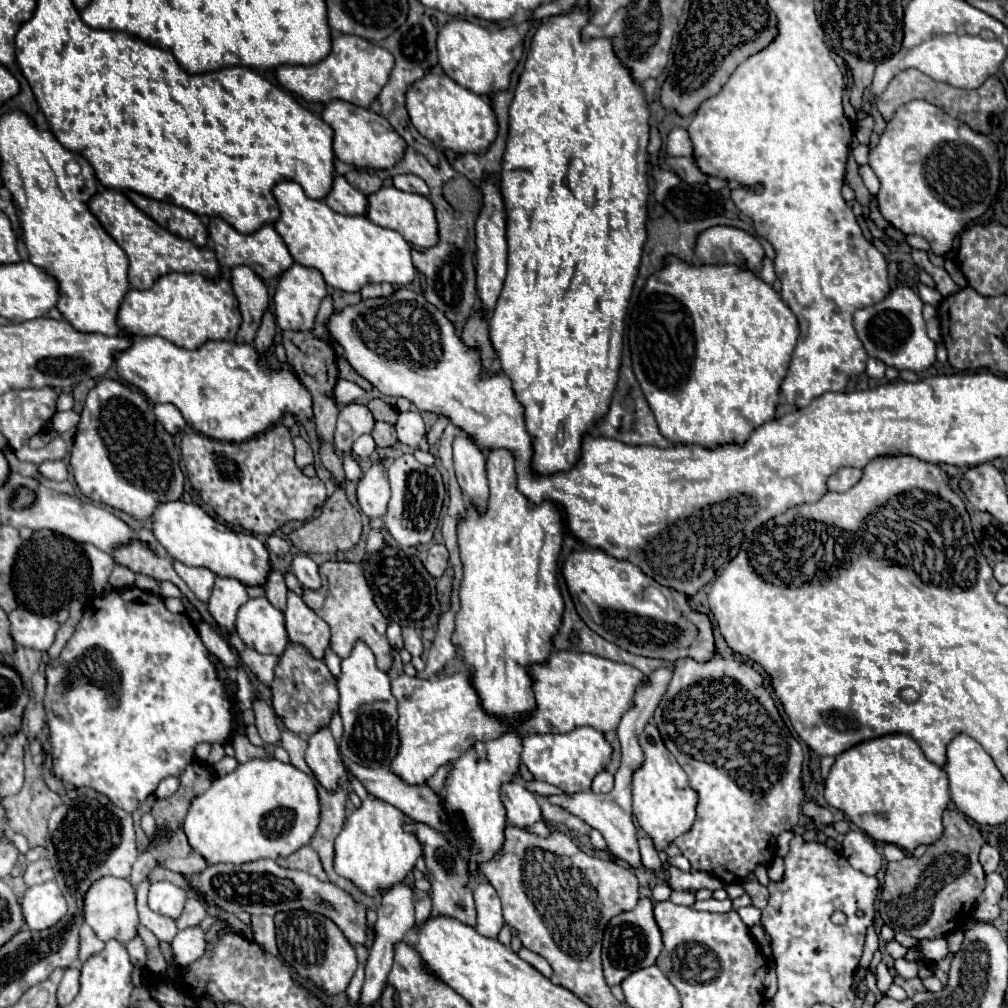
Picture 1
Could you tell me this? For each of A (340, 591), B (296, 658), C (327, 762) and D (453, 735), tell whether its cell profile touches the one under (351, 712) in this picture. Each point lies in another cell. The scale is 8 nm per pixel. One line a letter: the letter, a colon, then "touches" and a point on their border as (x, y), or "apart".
A: touches (370, 651)
B: touches (339, 695)
C: touches (341, 756)
D: touches (395, 721)

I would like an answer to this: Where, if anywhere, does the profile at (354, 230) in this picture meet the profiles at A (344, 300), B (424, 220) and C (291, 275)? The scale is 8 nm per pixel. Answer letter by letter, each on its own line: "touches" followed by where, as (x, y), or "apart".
A: touches (347, 291)
B: touches (390, 229)
C: touches (314, 269)

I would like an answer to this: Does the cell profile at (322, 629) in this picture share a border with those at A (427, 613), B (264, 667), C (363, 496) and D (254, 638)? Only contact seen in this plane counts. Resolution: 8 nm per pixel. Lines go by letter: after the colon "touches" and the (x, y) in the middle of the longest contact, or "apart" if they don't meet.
A: apart
B: apart
C: apart
D: touches (285, 627)

